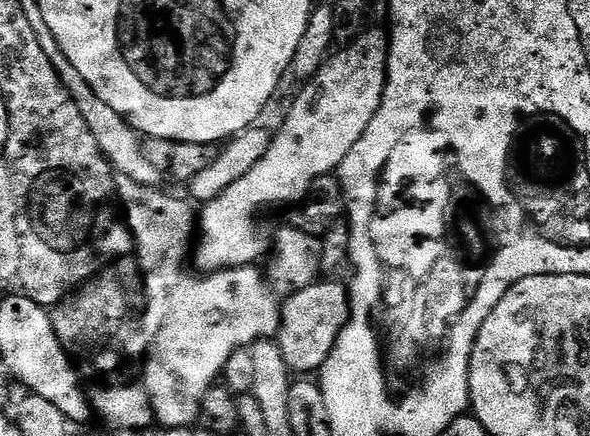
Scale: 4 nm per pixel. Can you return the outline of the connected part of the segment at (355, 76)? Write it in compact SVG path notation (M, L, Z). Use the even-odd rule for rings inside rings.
M385 31L366 32L355 35L347 48L342 48L327 56L322 68L312 79L301 85L302 93L290 104L278 133L270 136L266 152L242 176L231 179L230 185L219 196L214 196L206 204L202 216L200 212L200 231L196 236L196 247L192 252L192 264L201 273L220 272L223 268L245 268L260 261L267 255L271 246L272 232L266 229L266 219L270 212L285 204L297 205L310 191L312 182L333 173L342 161L344 154L356 144L360 134L367 129L384 94L386 85L386 57L388 55L388 36Z

